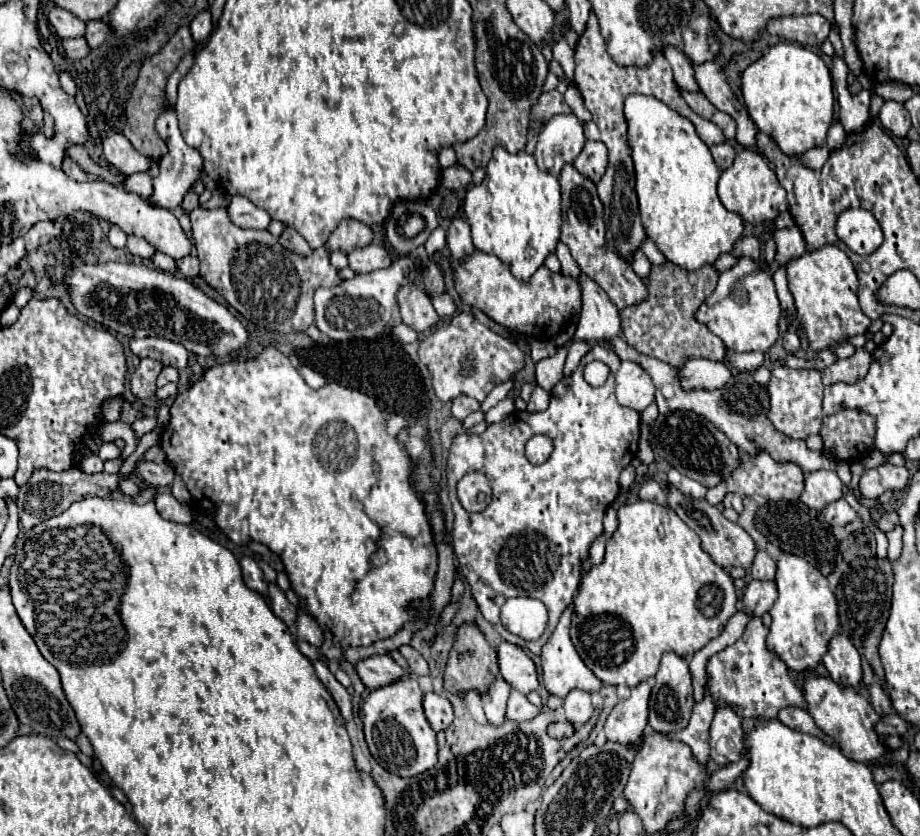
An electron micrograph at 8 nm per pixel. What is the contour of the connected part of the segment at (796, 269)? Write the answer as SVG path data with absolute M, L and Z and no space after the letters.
M823 246L789 260L787 284L793 296L797 334L809 340L811 350L819 352L825 348L835 348L837 344L869 330L871 320L861 312L857 302L855 266L837 246Z

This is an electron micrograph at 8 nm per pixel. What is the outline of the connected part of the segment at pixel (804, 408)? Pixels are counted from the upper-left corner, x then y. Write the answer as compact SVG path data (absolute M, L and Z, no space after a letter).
M777 366L771 372L769 380L769 422L787 438L791 440L805 440L811 434L817 434L821 428L823 412L823 384L821 384L821 372L815 370L791 370L787 366Z

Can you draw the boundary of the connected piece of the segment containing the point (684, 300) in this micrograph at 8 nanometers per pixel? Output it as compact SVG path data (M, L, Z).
M665 262L661 266L651 266L651 274L647 278L647 298L635 306L627 306L619 312L621 316L621 336L625 336L627 344L633 346L637 352L659 358L671 366L685 366L691 358L707 358L713 362L723 362L725 360L725 342L721 342L721 338L717 338L705 324L697 322L695 314L701 306L701 302L705 302L705 298L709 298L709 294L713 294L715 286L717 286L717 278L719 272L715 270L715 266L703 266L697 272L687 272L671 262Z

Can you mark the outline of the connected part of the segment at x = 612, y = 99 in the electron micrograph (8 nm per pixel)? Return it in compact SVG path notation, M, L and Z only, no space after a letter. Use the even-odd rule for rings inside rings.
M591 14L587 28L583 32L583 36L579 38L577 50L575 50L575 82L579 86L579 92L585 100L585 106L589 108L589 112L593 114L591 122L584 122L584 134L587 140L601 141L607 150L609 150L609 166L605 176L597 182L597 192L599 198L605 206L605 226L607 226L607 242L609 246L613 246L625 260L631 260L633 252L639 248L639 244L647 238L643 224L639 220L639 210L637 210L637 194L635 194L635 166L633 166L633 158L631 158L631 150L629 150L629 138L627 138L627 122L625 122L625 98L629 98L629 94L645 94L645 96L655 96L657 100L661 100L663 104L667 104L671 110L679 112L683 118L691 120L699 138L707 144L719 144L723 142L723 132L709 120L701 118L695 110L691 110L691 106L685 102L685 98L681 98L681 90L673 80L673 72L669 62L665 60L663 54L657 54L655 60L651 62L651 66L647 68L619 68L611 56L605 50L605 42L599 34L599 24L597 18Z

